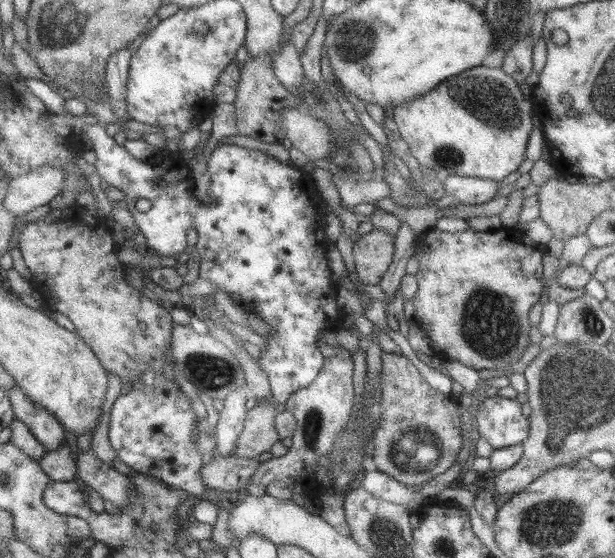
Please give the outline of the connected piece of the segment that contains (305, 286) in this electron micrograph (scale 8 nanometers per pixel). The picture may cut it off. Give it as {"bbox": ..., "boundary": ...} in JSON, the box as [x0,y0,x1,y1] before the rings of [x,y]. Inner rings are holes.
{"bbox":[85,123,346,403],"boundary":[[[101,123],[85,124],[85,136],[95,152],[94,167],[100,179],[114,186],[124,194],[126,208],[133,218],[134,226],[143,234],[147,249],[161,256],[172,257],[185,248],[185,234],[189,227],[196,230],[194,244],[199,254],[198,277],[215,283],[217,288],[239,296],[239,304],[248,312],[253,312],[272,329],[271,335],[263,337],[264,348],[255,359],[261,372],[269,379],[269,388],[275,403],[284,403],[293,391],[305,388],[317,376],[323,364],[323,357],[316,344],[316,334],[321,330],[339,328],[346,310],[335,303],[337,286],[332,279],[325,258],[329,247],[324,233],[325,208],[319,198],[309,174],[305,176],[296,166],[287,165],[259,150],[246,150],[239,146],[221,144],[215,146],[206,170],[209,186],[206,193],[211,197],[209,203],[199,202],[193,196],[192,178],[189,164],[183,160],[181,152],[161,153],[158,151],[149,160],[140,160],[127,153],[109,137]],[[145,198],[151,203],[145,212],[135,209],[135,201]]]}

